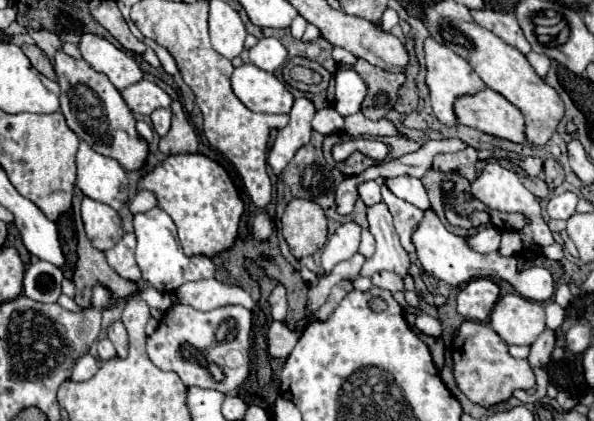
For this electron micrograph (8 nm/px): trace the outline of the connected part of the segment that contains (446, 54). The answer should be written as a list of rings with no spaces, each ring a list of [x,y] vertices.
[[[427,37],[423,43],[425,49],[425,65],[427,65],[427,75],[425,75],[425,83],[429,87],[429,97],[431,97],[431,107],[435,117],[445,123],[445,125],[457,125],[455,119],[455,111],[453,111],[453,103],[457,97],[461,95],[469,95],[469,93],[477,93],[479,89],[485,87],[485,83],[481,81],[481,77],[473,71],[473,67],[459,57],[457,53],[453,53],[449,47],[437,43],[435,39]]]

